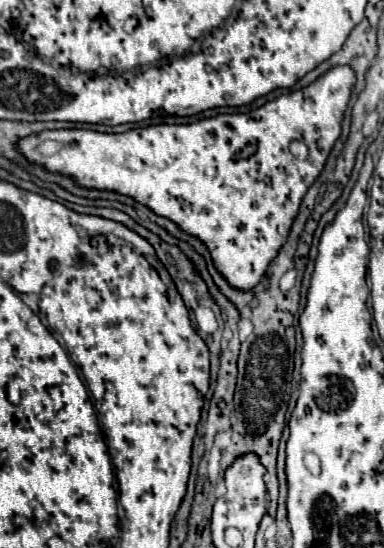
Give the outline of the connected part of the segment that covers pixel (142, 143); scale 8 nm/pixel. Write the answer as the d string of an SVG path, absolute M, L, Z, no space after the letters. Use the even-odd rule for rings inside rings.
M338 66L328 70L308 88L286 94L274 102L266 102L262 108L248 114L218 114L194 124L154 124L128 130L124 134L100 134L76 128L44 130L38 136L22 138L20 152L30 162L42 164L50 172L74 178L84 188L116 190L124 196L132 196L156 214L170 218L184 232L198 236L210 248L214 266L234 288L250 290L258 284L268 264L286 242L302 196L318 178L334 142L342 132L340 122L348 106L354 80L354 72L348 66ZM292 140L300 140L308 146L306 160L298 160L290 154L288 146Z

